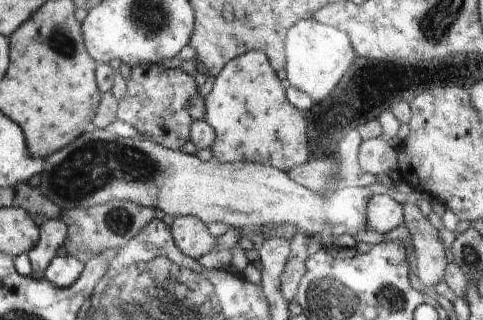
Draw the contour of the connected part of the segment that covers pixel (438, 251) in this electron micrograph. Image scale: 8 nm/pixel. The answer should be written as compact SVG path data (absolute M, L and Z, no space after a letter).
M412 201L404 206L404 223L411 233L413 252L417 258L413 274L419 277L423 288L435 288L444 280L444 272L449 266L439 232Z

